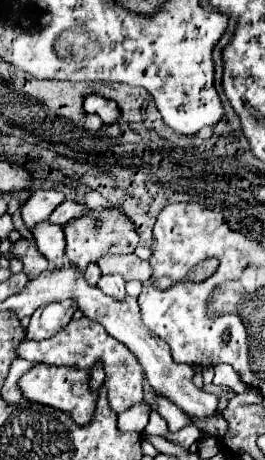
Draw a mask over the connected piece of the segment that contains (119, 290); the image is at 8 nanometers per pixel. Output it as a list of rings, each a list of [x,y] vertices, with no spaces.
[[[120,274],[102,276],[102,278],[96,282],[96,286],[98,286],[104,294],[108,294],[108,296],[112,296],[112,298],[116,298],[116,300],[122,300],[122,298],[126,296],[124,278],[120,278]]]

